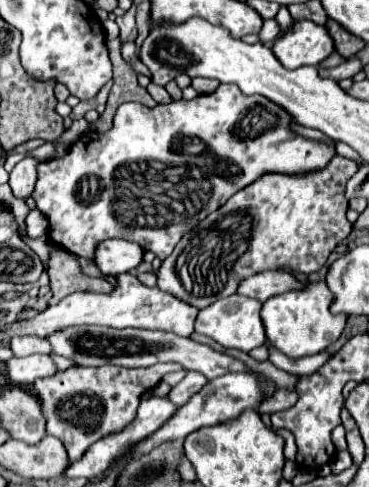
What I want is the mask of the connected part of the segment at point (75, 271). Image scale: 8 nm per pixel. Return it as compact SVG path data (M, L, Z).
M56 248L50 254L50 264L48 264L48 276L50 276L50 288L52 288L52 300L50 304L60 302L64 296L78 292L78 290L86 290L86 292L108 292L112 290L112 286L104 280L104 278L92 278L86 276L78 262L74 258L70 258L70 254L62 252L60 248Z

